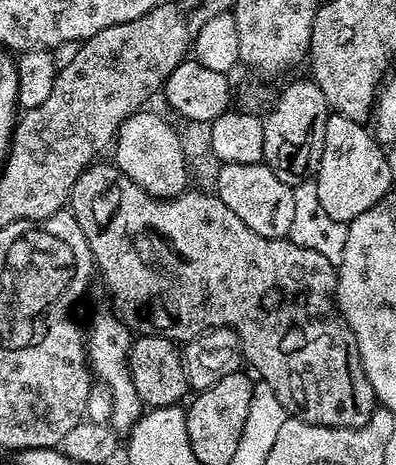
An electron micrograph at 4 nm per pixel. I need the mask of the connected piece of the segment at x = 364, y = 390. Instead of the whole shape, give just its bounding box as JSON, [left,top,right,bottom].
[70,160,378,428]

